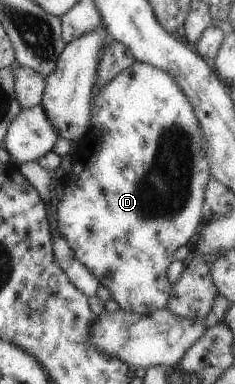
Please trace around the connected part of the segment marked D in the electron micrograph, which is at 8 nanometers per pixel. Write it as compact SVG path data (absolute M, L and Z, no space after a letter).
M134 60L124 71L119 71L116 77L112 77L106 85L98 89L91 101L92 105L89 111L88 130L80 141L74 144L74 149L70 162L70 173L66 175L62 185L62 195L58 197L56 204L56 229L63 237L66 245L72 249L74 258L98 280L98 283L110 293L113 299L122 311L132 313L149 314L151 311L164 308L168 298L170 298L171 285L166 277L168 265L175 260L174 251L190 241L194 233L198 233L202 225L202 219L205 215L204 191L207 182L211 178L208 159L206 159L206 141L200 129L200 124L194 115L194 109L182 89L176 85L176 82L153 65Z

